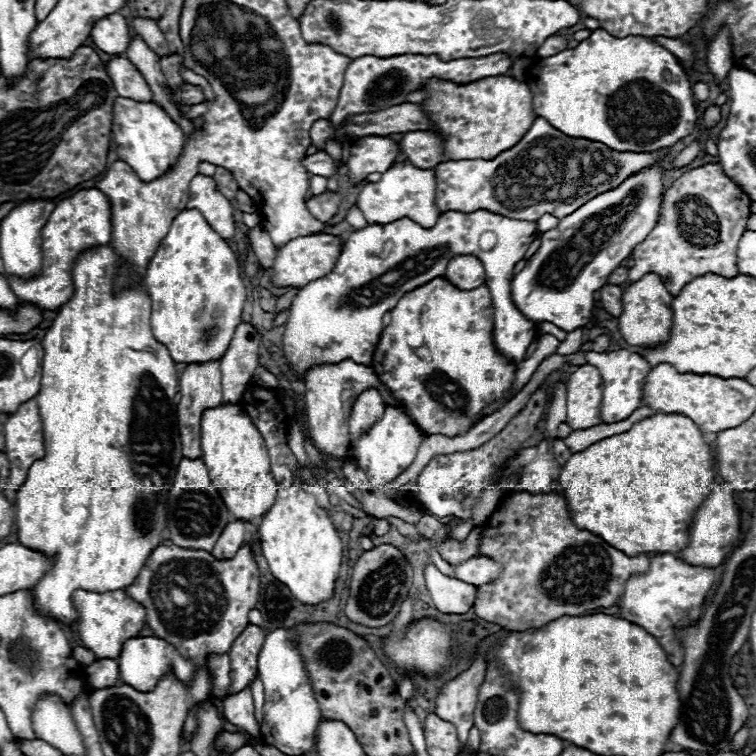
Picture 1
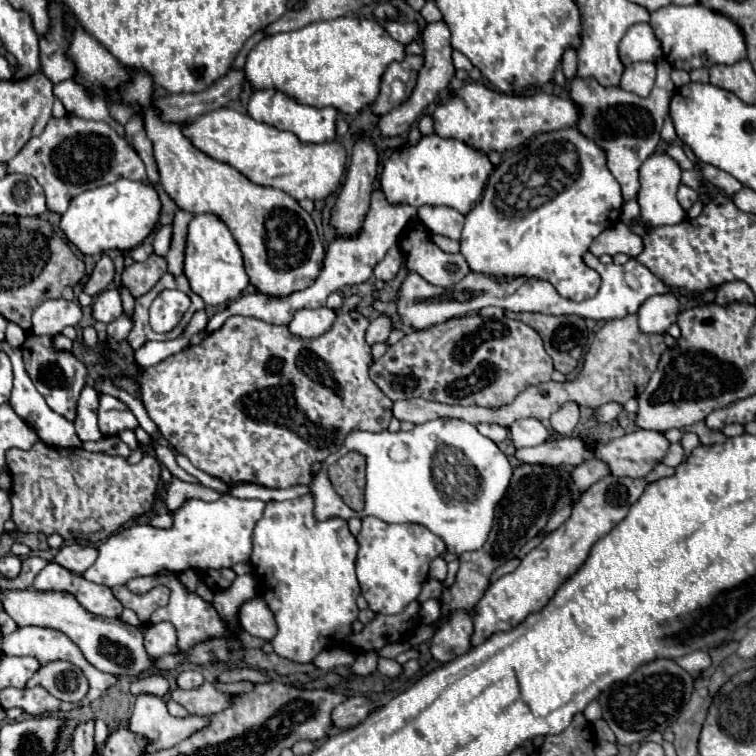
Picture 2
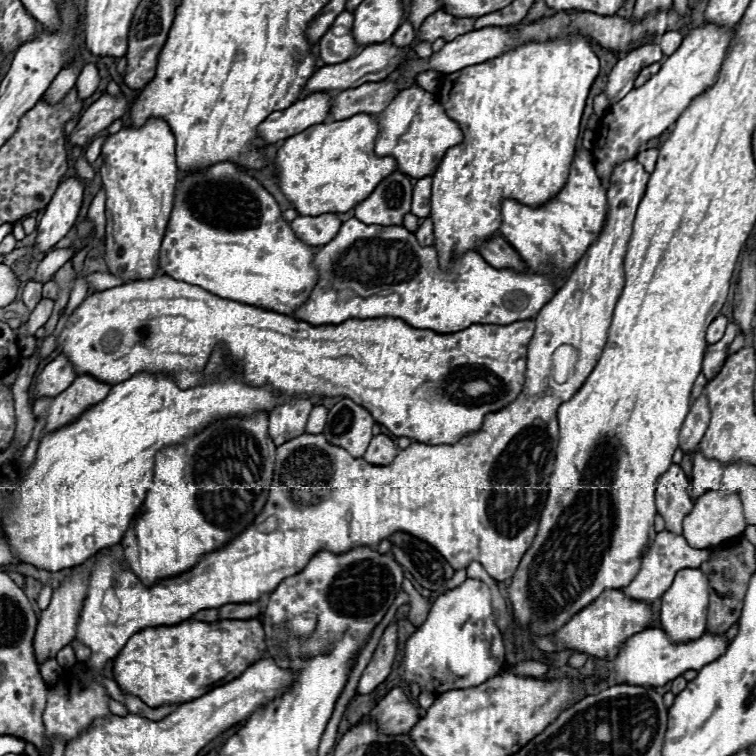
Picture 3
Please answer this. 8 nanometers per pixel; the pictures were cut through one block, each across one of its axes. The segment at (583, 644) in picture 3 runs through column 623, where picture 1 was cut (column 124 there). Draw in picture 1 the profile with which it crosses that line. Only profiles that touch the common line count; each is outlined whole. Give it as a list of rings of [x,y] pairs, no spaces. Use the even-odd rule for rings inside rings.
[[[76,590],[72,594],[72,600],[80,612],[80,618],[78,618],[80,638],[84,646],[90,648],[98,658],[110,656],[116,660],[122,654],[124,642],[140,636],[142,628],[146,626],[146,608],[136,600],[132,600],[124,590],[114,590],[114,592]]]

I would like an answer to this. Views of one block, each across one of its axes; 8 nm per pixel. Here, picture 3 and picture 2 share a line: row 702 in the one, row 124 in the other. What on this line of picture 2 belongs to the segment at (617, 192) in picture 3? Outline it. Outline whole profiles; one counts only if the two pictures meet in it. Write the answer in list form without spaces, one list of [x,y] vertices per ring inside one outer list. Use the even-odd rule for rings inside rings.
[[[73,114],[51,118],[44,132],[30,138],[26,146],[8,162],[8,172],[34,176],[46,192],[48,210],[56,214],[64,214],[74,196],[102,184],[116,182],[118,178],[148,182],[144,162],[138,158],[136,150],[116,134],[114,128],[106,122],[76,118]]]

